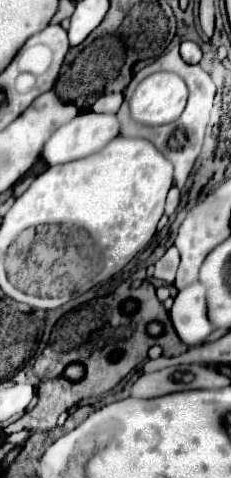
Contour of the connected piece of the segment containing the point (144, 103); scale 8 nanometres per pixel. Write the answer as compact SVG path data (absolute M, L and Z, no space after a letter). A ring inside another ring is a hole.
M156 72L144 78L130 98L132 118L146 126L174 122L188 98L188 88L178 74Z

